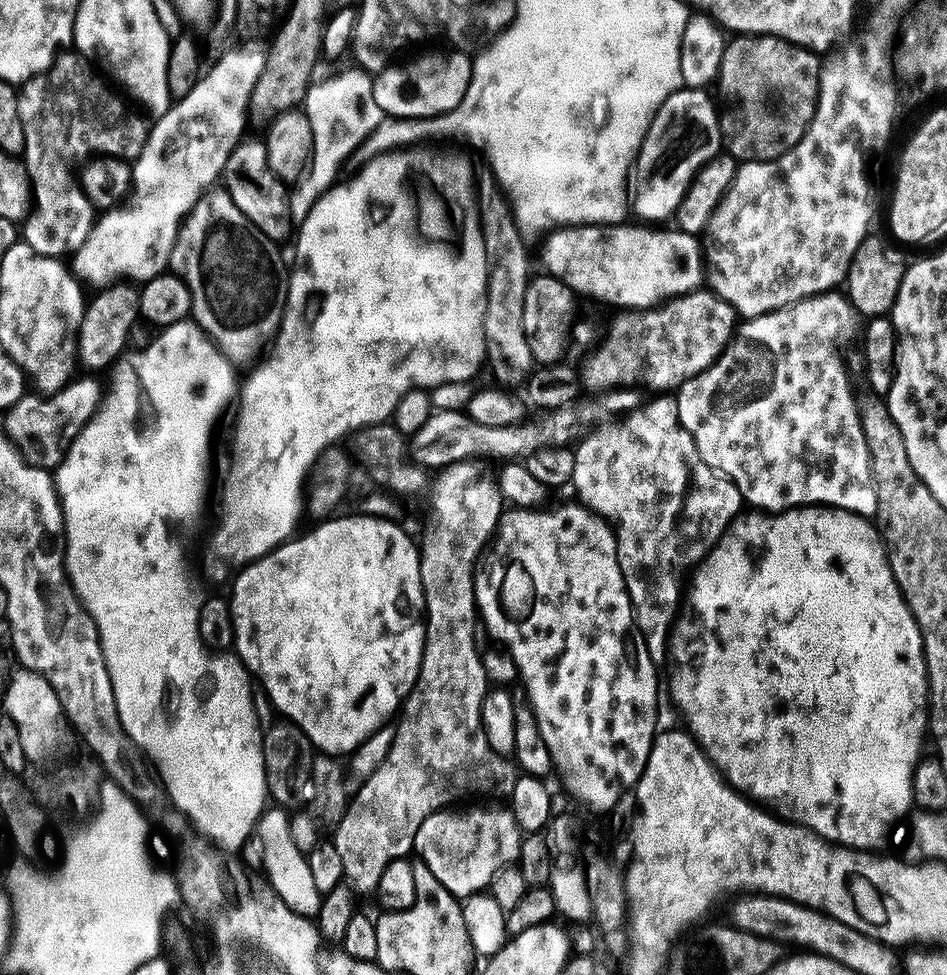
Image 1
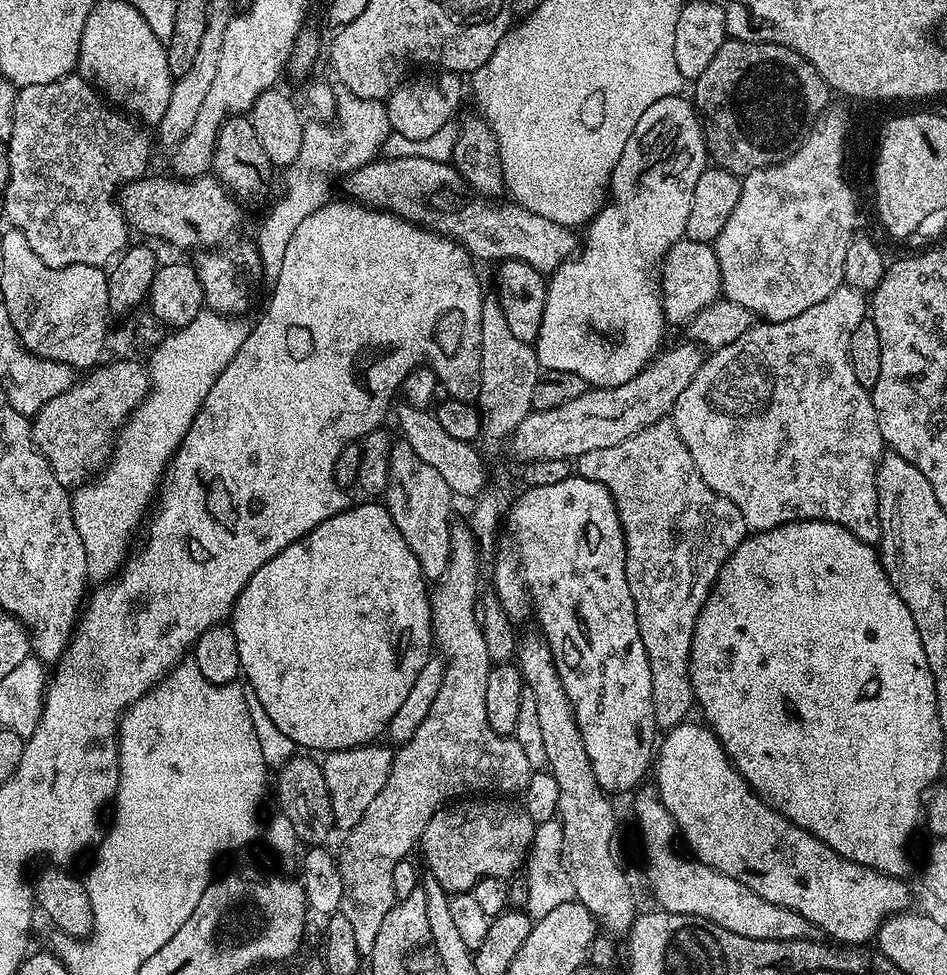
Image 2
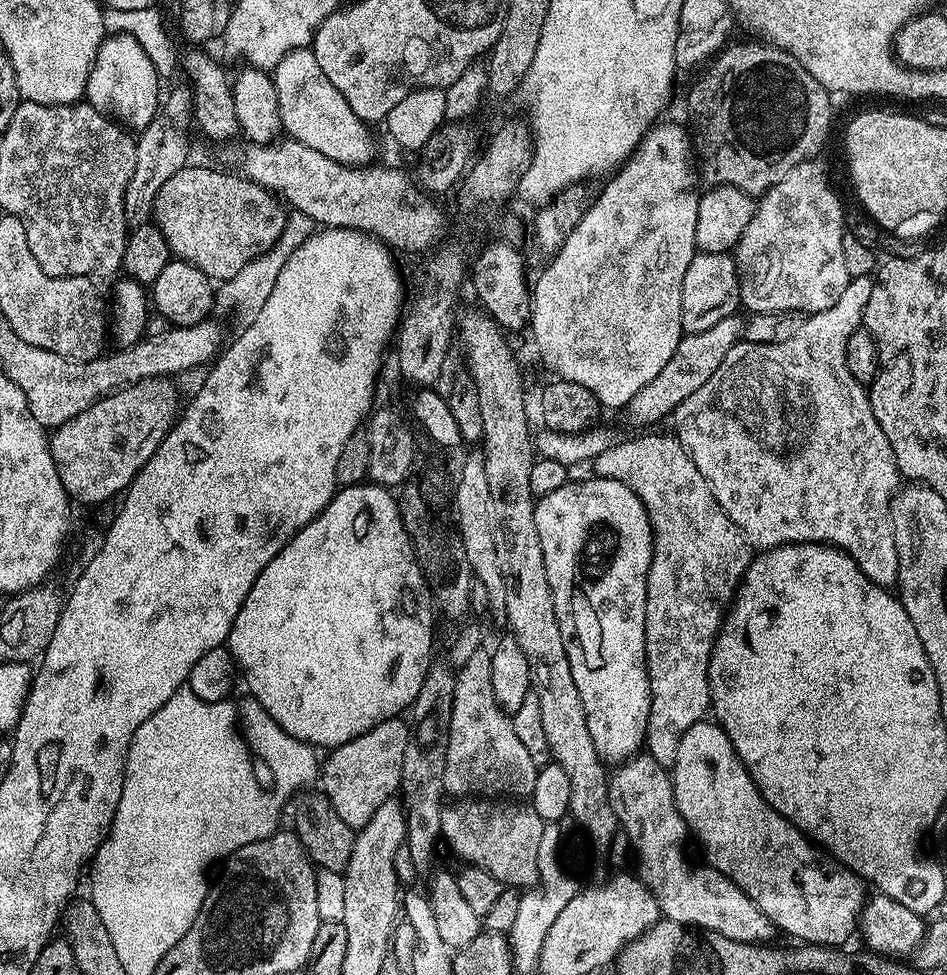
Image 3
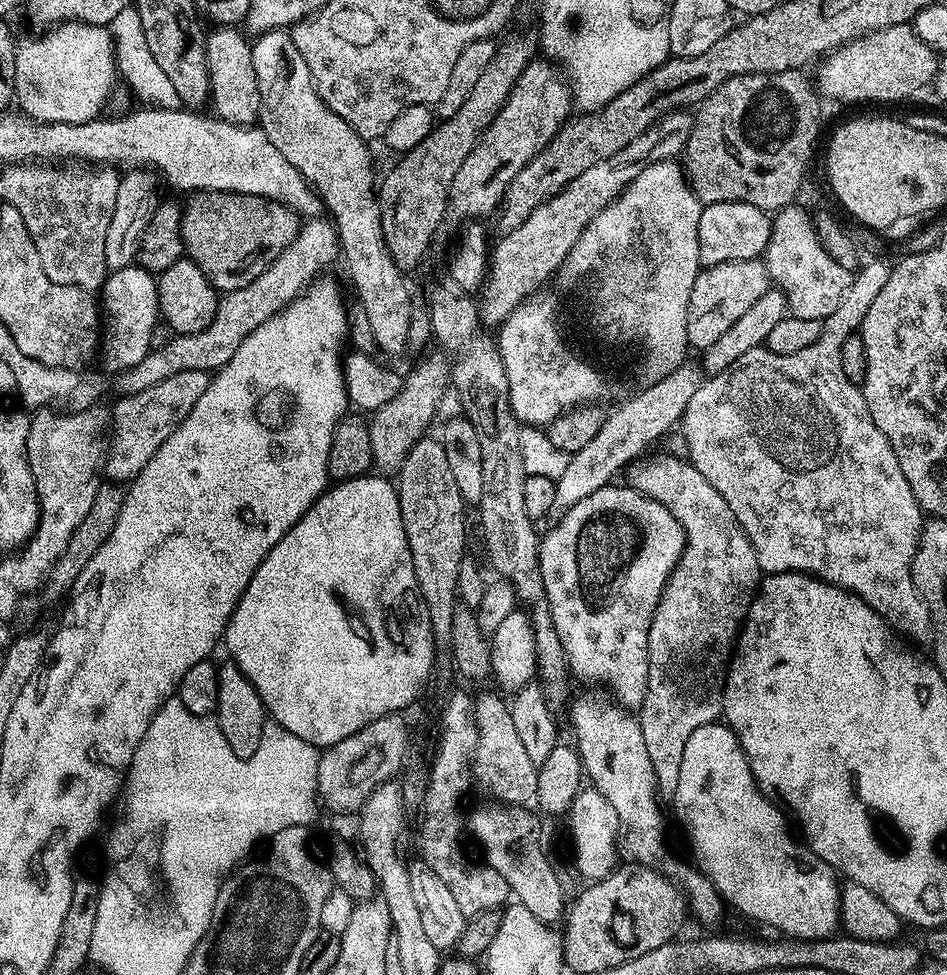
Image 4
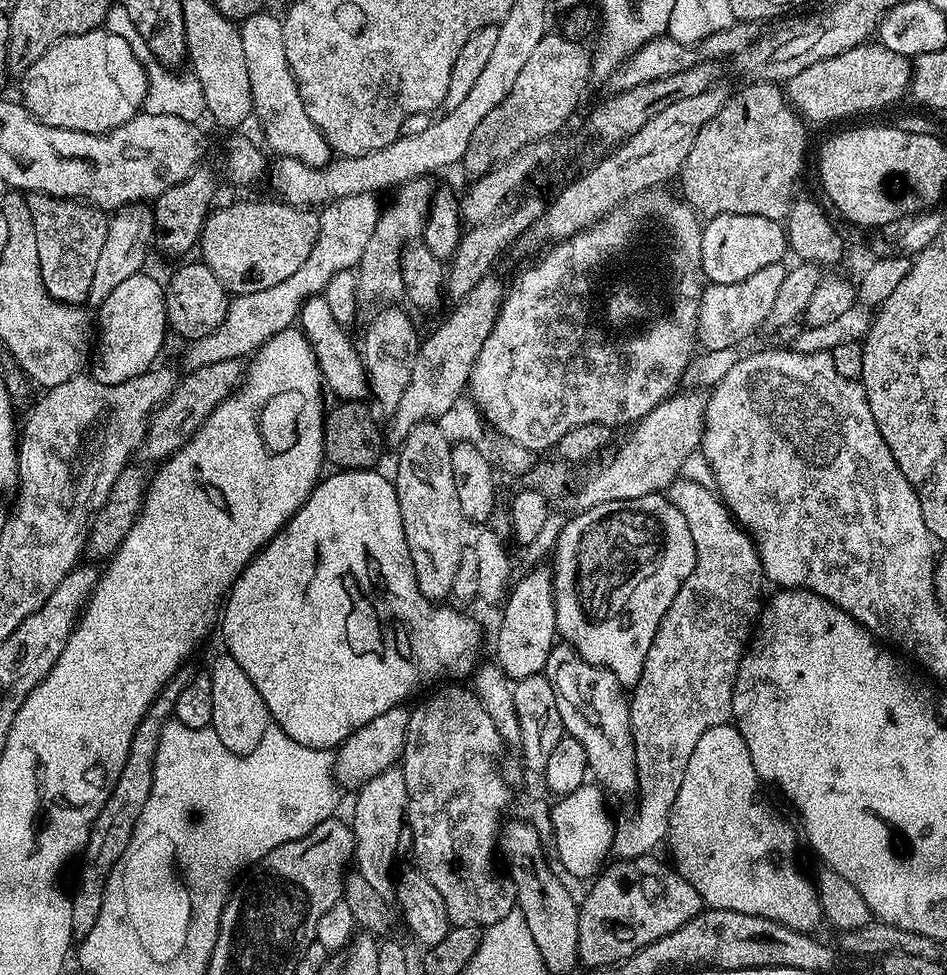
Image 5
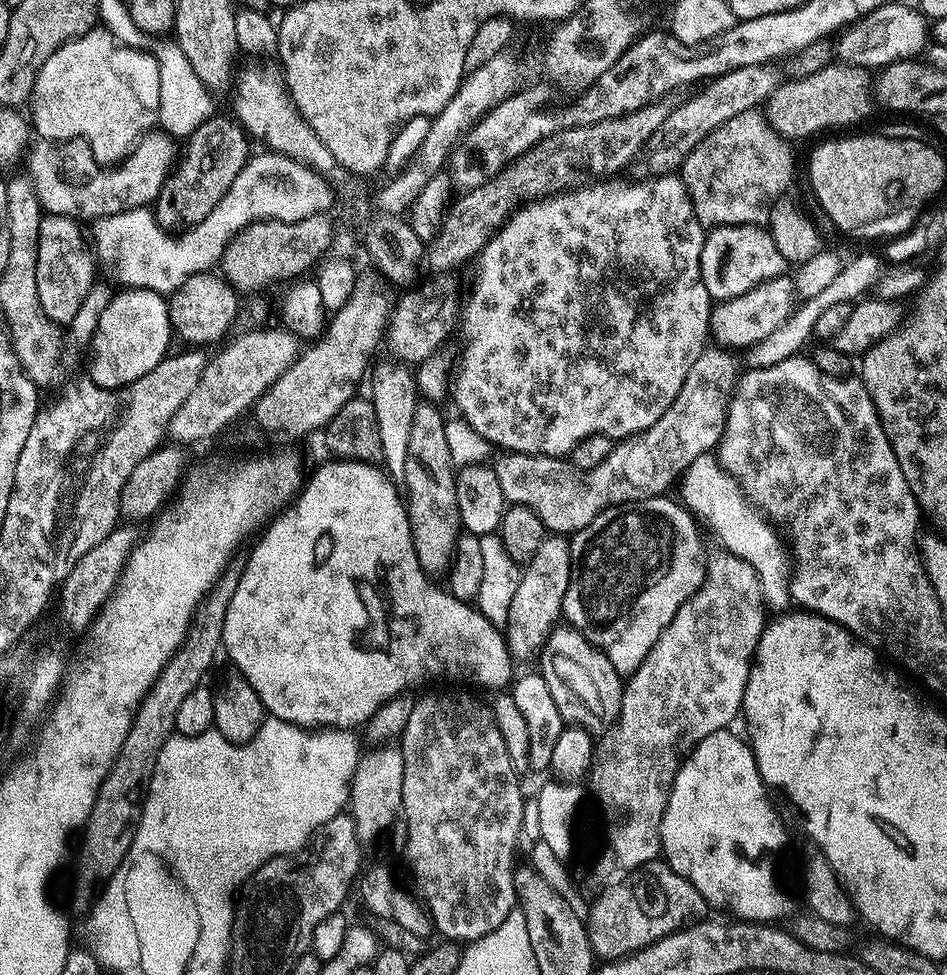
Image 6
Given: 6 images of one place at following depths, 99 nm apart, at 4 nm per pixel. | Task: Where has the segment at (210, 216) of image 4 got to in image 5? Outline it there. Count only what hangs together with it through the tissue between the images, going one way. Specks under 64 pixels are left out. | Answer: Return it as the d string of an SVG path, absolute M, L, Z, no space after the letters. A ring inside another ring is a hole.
M240 200L229 208L209 211L204 219L204 228L198 239L199 259L210 270L214 270L214 278L222 282L224 289L232 296L254 294L258 290L266 290L266 286L274 286L285 278L290 278L314 246L316 235L320 232L320 217L315 211L301 210L299 207L272 200Z

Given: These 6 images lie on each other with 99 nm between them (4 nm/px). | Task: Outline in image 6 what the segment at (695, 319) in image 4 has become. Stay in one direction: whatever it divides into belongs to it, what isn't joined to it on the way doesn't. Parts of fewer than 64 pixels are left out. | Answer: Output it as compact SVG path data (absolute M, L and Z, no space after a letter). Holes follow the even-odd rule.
M788 274L779 276L754 286L754 290L746 290L746 294L738 294L738 298L719 301L712 310L711 339L730 350L748 350L753 344L770 338L798 307L798 284L790 277Z

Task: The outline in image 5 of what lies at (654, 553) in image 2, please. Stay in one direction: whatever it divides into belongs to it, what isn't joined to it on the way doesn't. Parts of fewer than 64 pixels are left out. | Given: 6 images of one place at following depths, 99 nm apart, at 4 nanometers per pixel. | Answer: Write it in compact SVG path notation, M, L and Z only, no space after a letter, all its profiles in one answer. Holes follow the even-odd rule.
M677 478L666 489L666 495L668 501L682 514L682 518L686 518L686 526L690 526L690 538L694 538L696 561L694 562L694 570L690 574L690 578L686 578L686 582L682 582L678 594L674 594L674 602L670 602L670 606L654 634L654 642L646 654L646 662L642 666L642 678L638 678L636 687L631 689L630 692L628 713L630 714L630 726L632 727L634 754L636 755L636 788L638 793L640 792L640 805L637 806L636 813L633 816L628 816L625 820L620 818L615 821L616 833L613 838L613 849L617 857L625 860L633 860L635 856L646 856L655 853L657 851L655 848L660 843L663 845L667 841L668 820L672 816L674 802L678 798L678 790L682 790L682 778L686 774L686 762L690 762L690 754L694 754L694 746L698 746L698 738L702 738L702 734L706 734L706 730L710 730L714 726L722 726L732 720L732 691L734 690L734 682L740 669L740 659L743 658L746 649L749 647L750 637L753 635L754 625L757 623L760 614L762 607L760 591L763 590L764 584L766 585L764 568L760 565L760 556L756 552L756 545L752 543L751 537L741 530L732 513L725 508L724 501L720 499L719 495L711 487L699 484L693 480Z

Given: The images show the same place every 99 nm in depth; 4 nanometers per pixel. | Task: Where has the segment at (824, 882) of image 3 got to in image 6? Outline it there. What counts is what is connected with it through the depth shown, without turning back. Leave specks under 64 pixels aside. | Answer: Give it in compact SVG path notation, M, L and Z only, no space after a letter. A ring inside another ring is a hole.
M725 730L702 738L684 757L662 814L660 846L666 863L678 874L687 876L694 890L713 909L733 912L733 917L744 922L776 922L792 908L791 898L776 881L776 864L772 859L776 848L784 844L784 824L768 795L770 789L760 777L751 744L747 739L739 740L732 730Z

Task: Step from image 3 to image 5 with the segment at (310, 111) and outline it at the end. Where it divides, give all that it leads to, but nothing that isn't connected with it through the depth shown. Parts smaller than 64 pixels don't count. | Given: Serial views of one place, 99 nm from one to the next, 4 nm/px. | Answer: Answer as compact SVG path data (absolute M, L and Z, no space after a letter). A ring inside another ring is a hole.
M267 11L260 12L239 25L242 51L246 54L246 70L250 70L255 119L260 119L260 128L277 157L289 156L311 168L325 167L330 160L328 140L318 126L310 122L310 114L306 114L300 88L284 49L281 21L268 15ZM384 306L372 322L362 344L364 365L367 367L367 379L371 395L388 410L396 407L402 398L407 383L410 382L411 367L414 366L416 352L422 341L421 334L416 333L412 320L400 309L400 306Z

